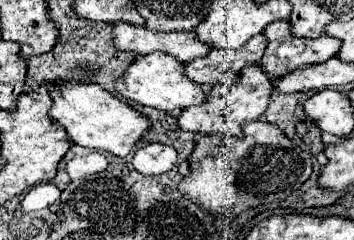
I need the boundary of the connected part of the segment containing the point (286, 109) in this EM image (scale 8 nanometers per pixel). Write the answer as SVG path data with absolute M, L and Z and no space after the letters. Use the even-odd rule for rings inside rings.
M272 93L268 109L260 119L266 119L268 123L278 125L284 131L284 135L288 139L292 139L294 137L294 123L296 123L294 109L296 109L298 101L300 101L298 93L294 93L292 97L286 97L286 101L284 101L284 93Z

